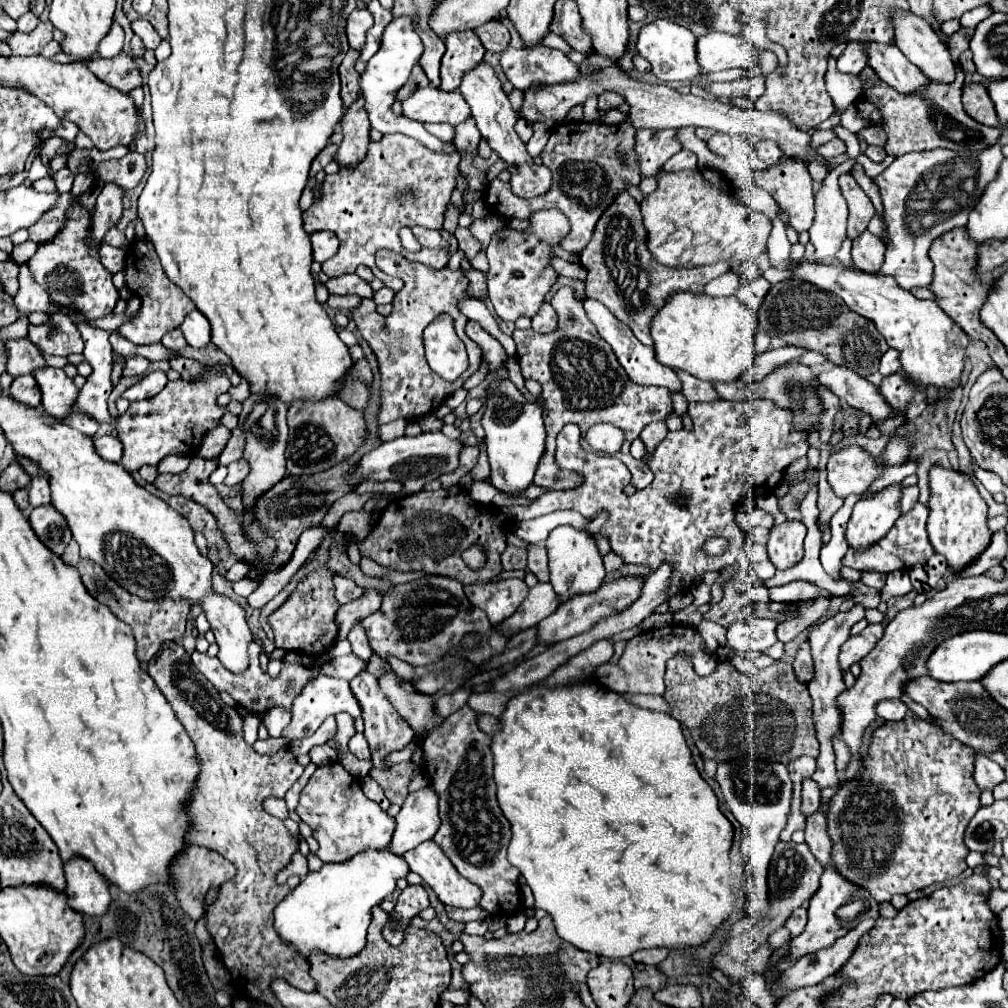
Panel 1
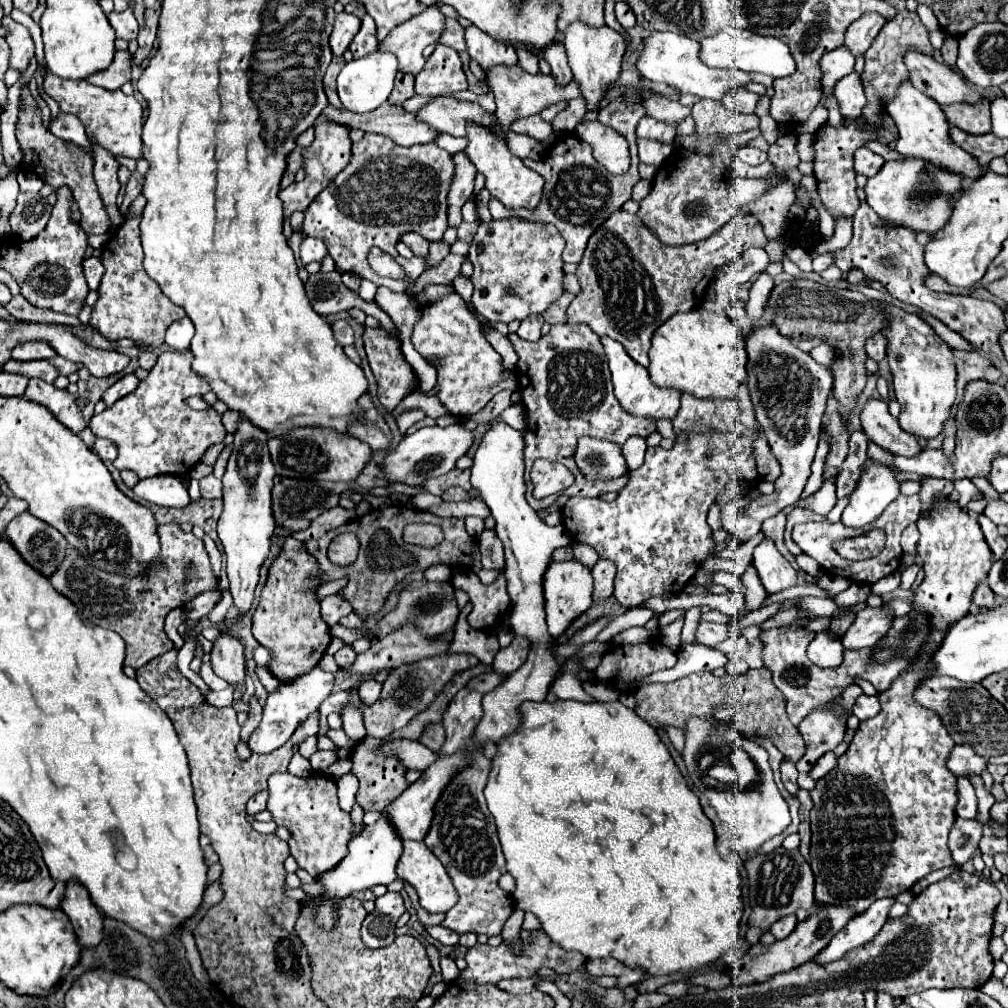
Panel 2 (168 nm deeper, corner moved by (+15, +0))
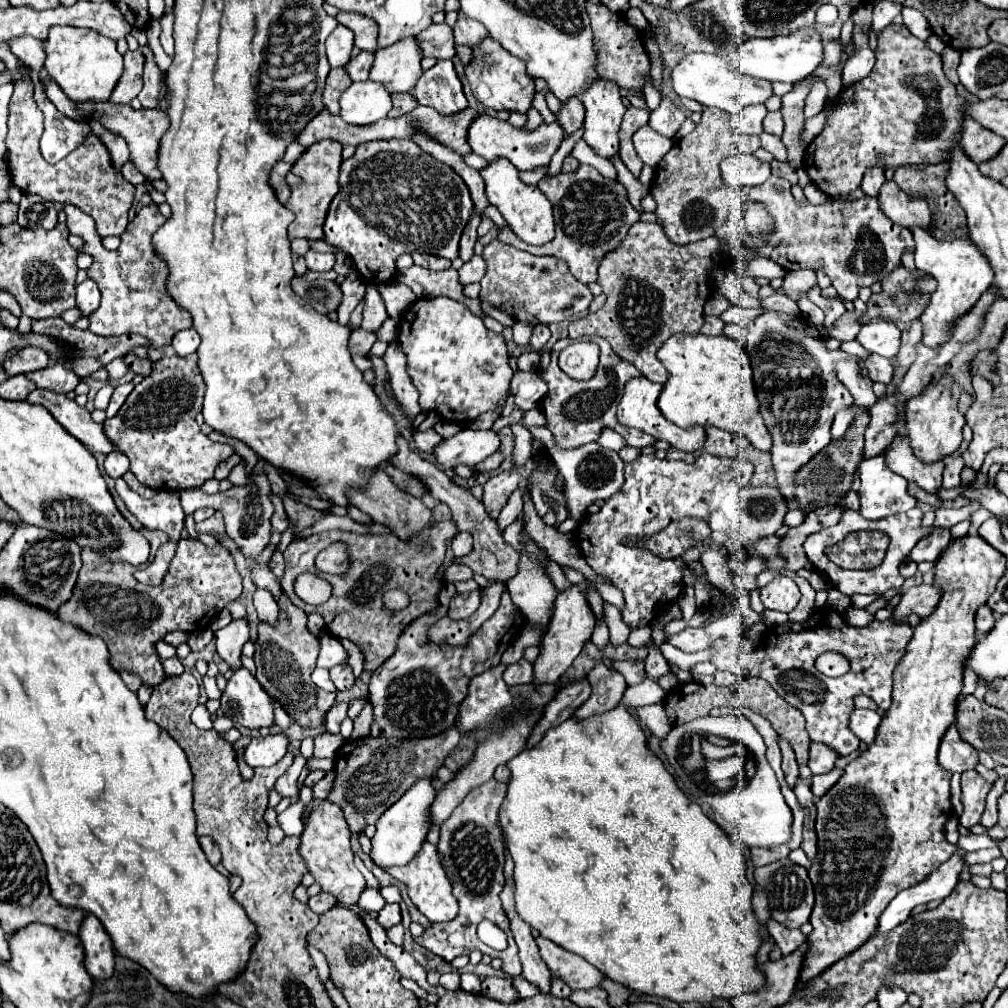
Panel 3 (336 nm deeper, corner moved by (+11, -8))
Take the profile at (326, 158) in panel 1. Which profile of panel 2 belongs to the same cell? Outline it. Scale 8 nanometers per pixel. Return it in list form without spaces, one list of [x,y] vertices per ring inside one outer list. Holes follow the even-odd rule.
[[[296,147],[296,149],[288,155],[288,167],[286,167],[286,173],[284,173],[284,177],[282,177],[282,189],[288,187],[288,185],[294,181],[294,175],[298,173],[298,169],[302,169],[302,165],[304,165],[302,151],[304,151],[304,147]]]

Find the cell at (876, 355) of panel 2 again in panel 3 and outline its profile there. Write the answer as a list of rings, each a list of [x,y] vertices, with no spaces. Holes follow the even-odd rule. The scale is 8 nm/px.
[[[874,317],[862,325],[856,339],[870,353],[878,353],[886,359],[892,359],[892,357],[896,357],[898,347],[900,347],[900,329],[888,319]]]

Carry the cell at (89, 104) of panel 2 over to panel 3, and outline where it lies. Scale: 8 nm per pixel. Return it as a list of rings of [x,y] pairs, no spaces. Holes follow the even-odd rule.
[[[80,103],[76,105],[80,111],[84,111],[86,115],[90,115],[90,119],[100,119],[104,123],[106,129],[110,129],[116,135],[122,135],[130,147],[130,157],[136,163],[136,167],[150,179],[162,179],[160,171],[156,169],[158,163],[158,149],[160,149],[160,139],[164,135],[164,131],[168,131],[170,127],[170,119],[164,111],[160,109],[140,109],[134,111],[130,105],[114,105],[114,103]]]

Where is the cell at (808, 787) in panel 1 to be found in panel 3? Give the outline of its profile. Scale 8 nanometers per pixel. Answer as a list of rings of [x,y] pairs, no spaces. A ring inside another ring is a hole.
[[[778,737],[778,747],[782,751],[782,771],[786,773],[786,781],[790,787],[794,787],[796,779],[798,779],[798,763],[796,763],[796,757],[794,757],[794,751],[790,747],[790,743],[782,737]]]

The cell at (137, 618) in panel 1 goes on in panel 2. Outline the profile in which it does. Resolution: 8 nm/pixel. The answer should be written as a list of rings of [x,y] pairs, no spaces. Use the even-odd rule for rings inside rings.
[[[176,523],[160,525],[158,535],[162,537],[162,551],[158,557],[158,565],[152,567],[148,579],[126,579],[120,575],[100,571],[92,567],[88,561],[84,561],[82,555],[72,547],[68,547],[64,561],[50,577],[52,587],[66,595],[88,621],[122,635],[122,639],[126,641],[124,663],[134,669],[142,667],[150,659],[174,647],[174,643],[168,639],[164,631],[166,615],[174,607],[190,601],[194,595],[202,591],[212,591],[216,587],[216,575],[212,573],[210,557],[200,539],[196,539],[192,533],[184,533]],[[190,561],[196,565],[196,579],[192,583],[184,583],[184,567]]]

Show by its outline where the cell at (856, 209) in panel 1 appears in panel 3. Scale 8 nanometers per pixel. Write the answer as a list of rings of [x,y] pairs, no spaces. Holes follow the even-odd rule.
[[[888,25],[878,33],[874,69],[866,79],[842,89],[842,93],[836,97],[836,105],[838,109],[834,109],[834,113],[826,119],[822,133],[806,147],[804,163],[812,183],[816,183],[816,187],[830,199],[840,199],[858,189],[864,171],[878,163],[888,163],[890,169],[942,163],[944,155],[948,155],[948,147],[952,147],[952,143],[960,145],[962,121],[966,117],[966,101],[946,79],[940,57],[934,51],[928,51],[926,41],[916,39],[904,25]]]

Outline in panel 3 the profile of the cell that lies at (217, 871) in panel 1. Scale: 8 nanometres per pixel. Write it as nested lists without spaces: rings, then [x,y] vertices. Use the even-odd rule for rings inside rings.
[[[200,837],[200,847],[206,853],[210,865],[218,865],[220,863],[220,849],[218,845],[212,841],[212,837]]]

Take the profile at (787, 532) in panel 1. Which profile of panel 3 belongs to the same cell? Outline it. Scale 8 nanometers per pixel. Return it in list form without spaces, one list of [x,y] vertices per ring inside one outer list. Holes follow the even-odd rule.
[[[776,577],[772,583],[760,589],[760,599],[770,611],[790,613],[800,601],[800,591],[790,577]]]

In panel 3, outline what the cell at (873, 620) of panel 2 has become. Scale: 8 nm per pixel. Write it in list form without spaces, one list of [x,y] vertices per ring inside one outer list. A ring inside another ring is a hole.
[[[916,585],[912,589],[908,589],[902,595],[900,605],[894,609],[892,619],[894,621],[902,621],[902,617],[910,615],[910,613],[918,613],[920,617],[928,617],[932,615],[932,611],[936,609],[936,603],[940,601],[940,589],[934,585]]]

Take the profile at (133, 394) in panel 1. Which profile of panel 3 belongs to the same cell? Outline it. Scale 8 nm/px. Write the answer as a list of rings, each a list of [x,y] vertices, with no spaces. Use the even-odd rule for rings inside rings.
[[[124,383],[124,385],[118,385],[118,387],[114,389],[112,401],[110,401],[108,409],[106,409],[108,417],[114,417],[114,415],[116,415],[116,411],[122,407],[122,403],[126,401],[126,397],[130,395],[130,391],[132,391],[132,389],[134,389],[134,385],[132,385],[132,383]]]

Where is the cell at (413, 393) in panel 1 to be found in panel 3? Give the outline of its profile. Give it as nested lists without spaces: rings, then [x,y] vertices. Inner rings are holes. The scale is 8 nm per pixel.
[[[476,255],[472,257],[472,261],[464,263],[464,267],[458,271],[460,273],[460,283],[462,285],[468,285],[468,283],[478,283],[482,277],[484,277],[484,257]]]

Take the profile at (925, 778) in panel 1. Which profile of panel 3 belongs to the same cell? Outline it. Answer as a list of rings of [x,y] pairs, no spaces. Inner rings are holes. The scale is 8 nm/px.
[[[966,535],[962,539],[954,539],[950,541],[950,545],[942,551],[942,557],[938,559],[938,563],[934,565],[936,571],[936,579],[934,585],[942,591],[942,599],[936,607],[936,611],[930,617],[924,617],[916,627],[914,627],[914,637],[908,643],[908,653],[904,655],[904,659],[898,663],[896,671],[894,671],[894,693],[892,693],[892,707],[888,709],[886,717],[882,719],[880,727],[878,727],[878,735],[876,741],[862,751],[862,755],[858,759],[854,759],[852,763],[848,763],[848,767],[844,769],[844,775],[840,777],[840,781],[824,795],[824,799],[818,799],[816,809],[818,809],[818,817],[816,817],[816,833],[818,833],[818,855],[810,867],[810,879],[814,883],[814,893],[816,893],[816,905],[810,917],[810,923],[814,927],[814,931],[808,935],[808,951],[804,955],[804,963],[800,969],[800,977],[798,977],[798,989],[806,987],[812,977],[818,977],[824,969],[828,969],[832,963],[836,963],[838,959],[846,957],[848,953],[856,951],[860,945],[864,945],[874,933],[876,933],[876,923],[884,911],[884,907],[902,891],[908,889],[920,881],[924,881],[924,877],[932,871],[936,871],[942,863],[946,863],[952,857],[952,851],[956,851],[956,845],[950,845],[944,837],[944,823],[950,815],[950,777],[952,773],[944,771],[938,765],[938,745],[940,739],[944,737],[944,731],[948,729],[948,725],[952,725],[956,721],[956,701],[960,697],[960,689],[962,689],[962,673],[964,673],[964,659],[968,659],[968,651],[972,651],[972,647],[976,645],[976,629],[974,629],[974,615],[976,609],[980,605],[986,603],[986,599],[990,597],[990,593],[996,589],[996,583],[1000,581],[1000,577],[1006,573],[1006,563],[1004,563],[1004,555],[1000,555],[994,547],[988,547],[988,543],[984,543],[984,539],[980,535]]]

